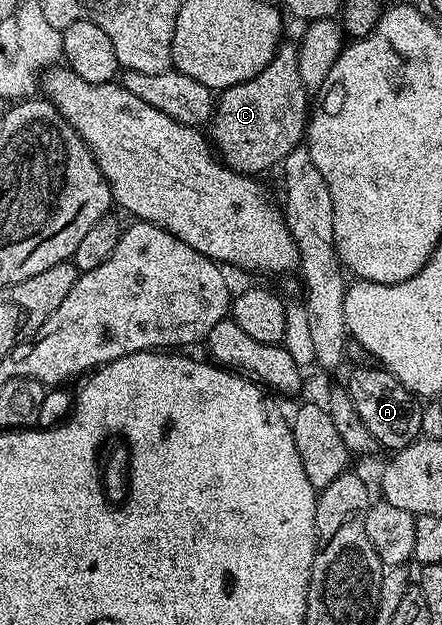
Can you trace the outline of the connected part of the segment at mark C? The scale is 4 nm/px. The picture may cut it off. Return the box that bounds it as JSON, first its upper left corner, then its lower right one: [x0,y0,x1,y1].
[209,45,309,176]

